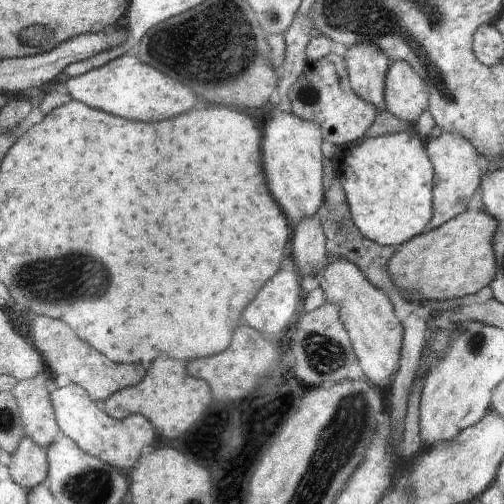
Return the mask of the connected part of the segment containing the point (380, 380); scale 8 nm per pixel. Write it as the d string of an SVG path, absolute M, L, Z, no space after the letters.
M328 258L328 264L318 270L314 277L318 280L327 302L338 305L341 320L348 330L362 372L372 383L388 391L400 366L403 343L402 324L392 312L390 298L384 291L376 290L377 286L374 286L356 264L344 258Z

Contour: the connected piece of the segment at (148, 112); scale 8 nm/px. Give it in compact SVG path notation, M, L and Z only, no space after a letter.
M127 54L112 59L112 62L108 62L102 68L92 69L70 78L64 89L72 99L90 104L90 108L100 108L116 116L144 122L174 118L196 104L196 98L188 86L180 84L174 77L166 76L166 73L160 72L157 68L152 68L137 56Z

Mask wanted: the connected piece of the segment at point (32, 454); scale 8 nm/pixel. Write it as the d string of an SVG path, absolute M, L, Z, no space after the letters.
M26 436L17 451L11 455L9 472L22 488L31 488L46 483L49 472L48 452Z

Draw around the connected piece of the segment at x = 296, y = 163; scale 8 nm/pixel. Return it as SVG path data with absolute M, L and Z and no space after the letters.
M275 110L265 124L264 148L266 148L266 176L270 176L270 190L277 197L278 204L293 222L316 215L324 200L322 188L322 146L323 132L314 120L302 120L292 112Z

